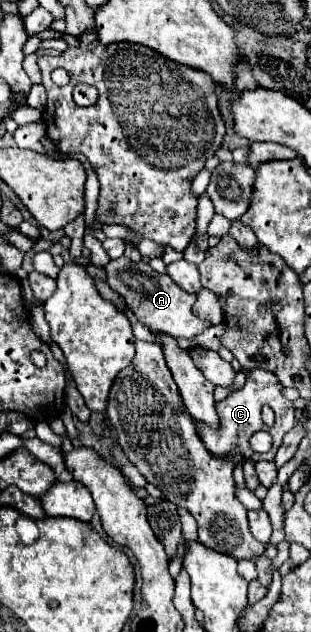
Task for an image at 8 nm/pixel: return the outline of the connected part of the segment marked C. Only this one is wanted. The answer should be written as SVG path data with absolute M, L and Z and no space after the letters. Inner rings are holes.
M257 368L257 370L251 370L247 374L247 382L241 390L229 394L225 400L217 402L215 404L215 410L219 414L219 426L213 428L213 426L207 426L205 422L201 420L195 420L195 428L197 428L197 434L199 438L203 440L205 448L217 456L217 458L227 458L231 454L231 450L239 450L245 458L251 458L253 462L257 460L273 460L275 458L275 452L283 440L283 436L295 426L295 416L293 416L293 402L289 402L283 394L281 394L281 384L277 382L275 374L271 374L269 370L263 370L263 368ZM263 406L271 406L273 412L275 412L275 424L271 428L267 428L261 420L261 408ZM257 430L269 430L269 434L273 436L273 446L267 454L257 454L249 448L249 438L253 436L253 432Z

